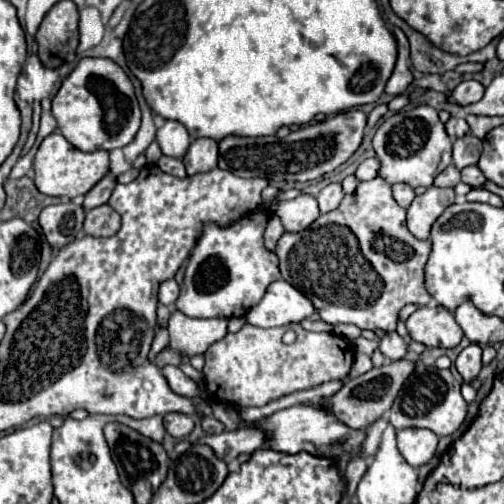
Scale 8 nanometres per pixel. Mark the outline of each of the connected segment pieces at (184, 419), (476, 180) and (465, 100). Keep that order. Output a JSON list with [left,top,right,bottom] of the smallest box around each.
[[163,413,193,439],[461,165,485,187],[449,79,485,105]]

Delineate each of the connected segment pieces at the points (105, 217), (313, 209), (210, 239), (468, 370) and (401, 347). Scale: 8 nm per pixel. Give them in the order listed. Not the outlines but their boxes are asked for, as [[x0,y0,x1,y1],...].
[[83,205,121,237],[275,195,321,231],[175,209,281,319],[455,343,481,383],[379,331,407,361]]

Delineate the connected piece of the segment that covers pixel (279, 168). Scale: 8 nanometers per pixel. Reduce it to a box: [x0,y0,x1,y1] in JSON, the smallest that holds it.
[219,109,367,185]

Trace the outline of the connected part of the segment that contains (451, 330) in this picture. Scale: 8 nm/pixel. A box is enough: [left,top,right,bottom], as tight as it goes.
[407,305,463,347]

